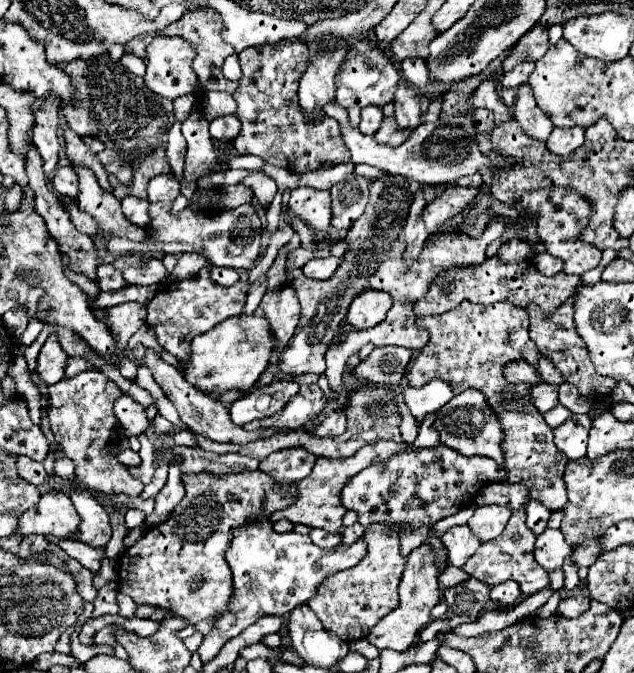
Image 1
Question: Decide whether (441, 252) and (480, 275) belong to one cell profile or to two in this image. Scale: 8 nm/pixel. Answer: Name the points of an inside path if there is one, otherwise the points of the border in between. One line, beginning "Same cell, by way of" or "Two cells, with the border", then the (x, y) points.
Two cells, with the border (429, 291), (431, 282), (437, 276), (445, 275), (449, 268), (467, 269), (475, 267), (482, 264), (488, 258)

